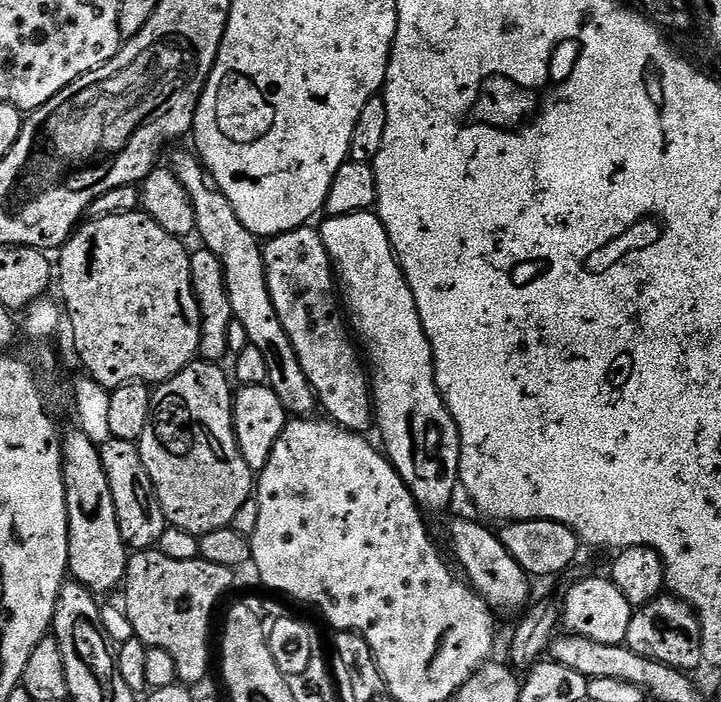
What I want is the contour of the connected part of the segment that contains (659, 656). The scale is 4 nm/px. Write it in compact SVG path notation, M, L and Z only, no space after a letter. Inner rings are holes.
M661 594L633 611L626 646L634 654L677 668L685 674L691 673L691 668L701 667L704 659L700 620L696 611L671 594Z

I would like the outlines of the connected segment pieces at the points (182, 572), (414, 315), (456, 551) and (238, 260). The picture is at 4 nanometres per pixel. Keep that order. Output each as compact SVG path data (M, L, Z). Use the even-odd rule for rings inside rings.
M136 550L128 557L122 585L122 608L133 626L135 639L148 648L166 650L174 658L176 678L185 686L197 686L208 672L208 627L212 611L232 584L233 569L214 566L202 559L174 562L158 550Z
M375 211L328 216L325 221L318 231L332 263L343 315L370 369L374 424L380 427L382 451L421 509L440 512L458 492L460 435L436 385L432 344L424 333L414 294Z
M476 520L449 522L448 544L452 547L453 557L451 556L451 559L455 561L458 568L458 563L460 563L459 571L466 577L467 583L472 585L473 592L477 592L488 603L488 607L493 613L516 611L519 613L529 603L529 601L527 602L528 595L532 592L531 586L528 585L530 577L522 570L522 566L518 566L518 562L514 562L510 550L506 550L506 546L502 546L499 535L495 531L491 532L487 528L487 526L489 527L487 523Z
M195 151L176 152L170 161L172 173L182 182L196 215L195 235L200 236L199 243L210 249L222 262L222 270L226 274L226 294L230 298L232 319L242 322L248 335L249 345L258 348L266 362L266 380L269 388L278 394L278 402L296 418L308 418L317 411L318 401L302 366L298 362L298 354L294 354L294 346L278 318L278 310L274 310L274 302L270 298L264 250L261 241L234 214L234 206L215 187L210 186L206 169L198 159Z

